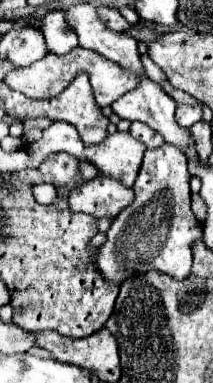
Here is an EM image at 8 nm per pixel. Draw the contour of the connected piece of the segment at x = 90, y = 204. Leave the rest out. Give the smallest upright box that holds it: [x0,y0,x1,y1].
[68,176,132,218]

